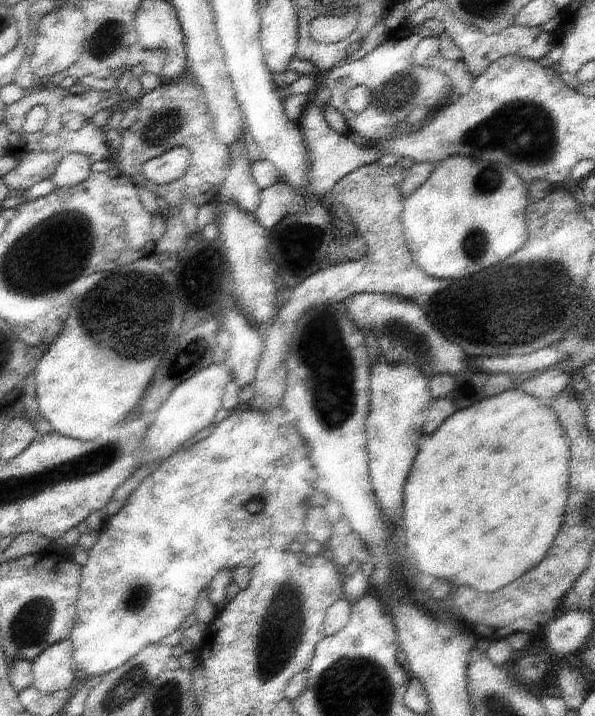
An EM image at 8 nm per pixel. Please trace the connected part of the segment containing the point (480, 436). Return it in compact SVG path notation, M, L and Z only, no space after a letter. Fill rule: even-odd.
M511 388L503 394L497 394L493 398L483 398L481 402L457 410L453 416L449 416L433 434L423 434L421 436L421 446L415 456L415 462L409 470L409 478L405 484L405 500L403 500L403 530L401 538L407 544L407 554L413 558L413 564L419 572L419 578L425 586L433 584L435 580L443 578L447 582L453 582L455 588L459 586L469 586L475 588L477 592L483 594L495 594L521 578L523 574L531 572L541 560L549 554L549 548L553 546L561 524L563 524L563 514L569 498L569 440L565 436L565 430L551 406L545 406L537 396L531 396L527 392L521 392L519 388Z

